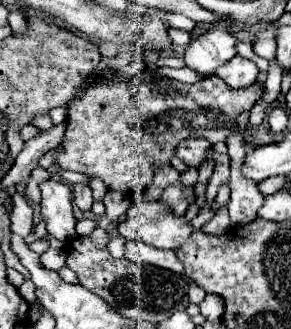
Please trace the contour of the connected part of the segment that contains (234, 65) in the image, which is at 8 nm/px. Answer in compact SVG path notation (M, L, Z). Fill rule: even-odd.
M234 57L228 65L222 65L216 75L228 83L230 87L234 89L240 89L240 87L248 87L256 81L258 77L258 67L256 63L252 63L250 59L244 59L244 57Z

